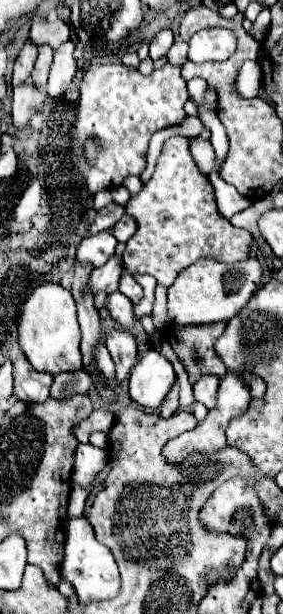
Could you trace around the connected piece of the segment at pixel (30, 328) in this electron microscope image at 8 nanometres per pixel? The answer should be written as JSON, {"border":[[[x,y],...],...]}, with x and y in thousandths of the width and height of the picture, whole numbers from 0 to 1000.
{"border":[[[159,458],[145,461],[74,498],[64,523],[64,554],[88,581],[131,604],[159,604],[180,611],[223,604],[293,601],[286,588],[286,536],[272,526],[265,487],[244,471],[208,461]]]}

